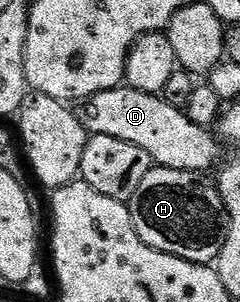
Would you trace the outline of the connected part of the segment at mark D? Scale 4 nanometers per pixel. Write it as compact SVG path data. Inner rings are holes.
M128 86L112 88L103 90L103 94L95 94L90 100L80 101L76 113L79 122L89 131L90 136L107 134L107 138L123 138L123 142L131 142L133 145L147 150L147 154L151 154L154 165L159 168L205 174L208 173L207 170L213 163L216 165L222 159L222 145L219 143L218 137L210 129L191 122L191 118L186 116L182 109L167 106L167 102L161 99L160 95L143 94Z

